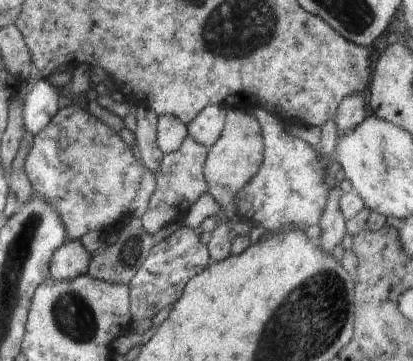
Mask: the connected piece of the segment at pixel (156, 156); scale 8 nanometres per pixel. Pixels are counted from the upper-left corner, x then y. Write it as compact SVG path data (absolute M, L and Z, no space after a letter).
M152 108L137 110L138 129L135 131L140 148L140 159L155 176L161 170L164 152L159 144L159 123L161 116Z

